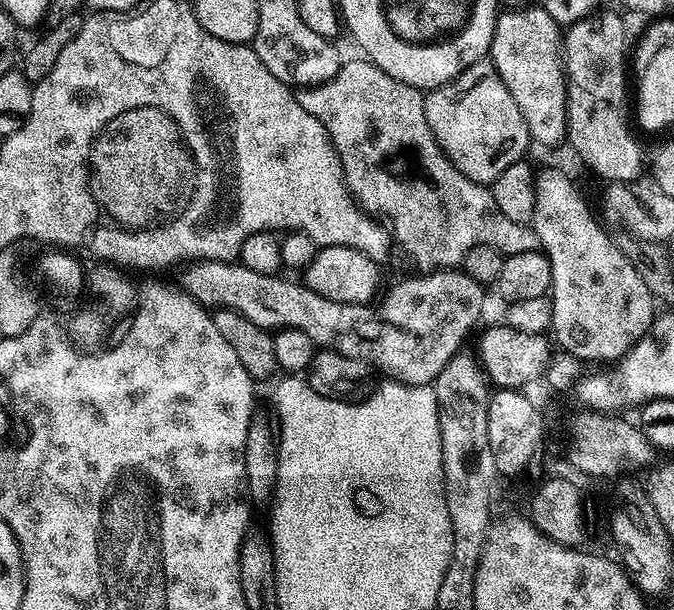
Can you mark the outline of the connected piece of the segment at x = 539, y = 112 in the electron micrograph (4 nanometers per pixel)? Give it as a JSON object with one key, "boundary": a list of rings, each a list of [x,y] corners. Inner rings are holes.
{"boundary":[[[521,6],[497,15],[493,26],[490,62],[514,98],[528,127],[529,137],[540,144],[556,144],[568,135],[564,98],[562,28],[539,6]]]}

